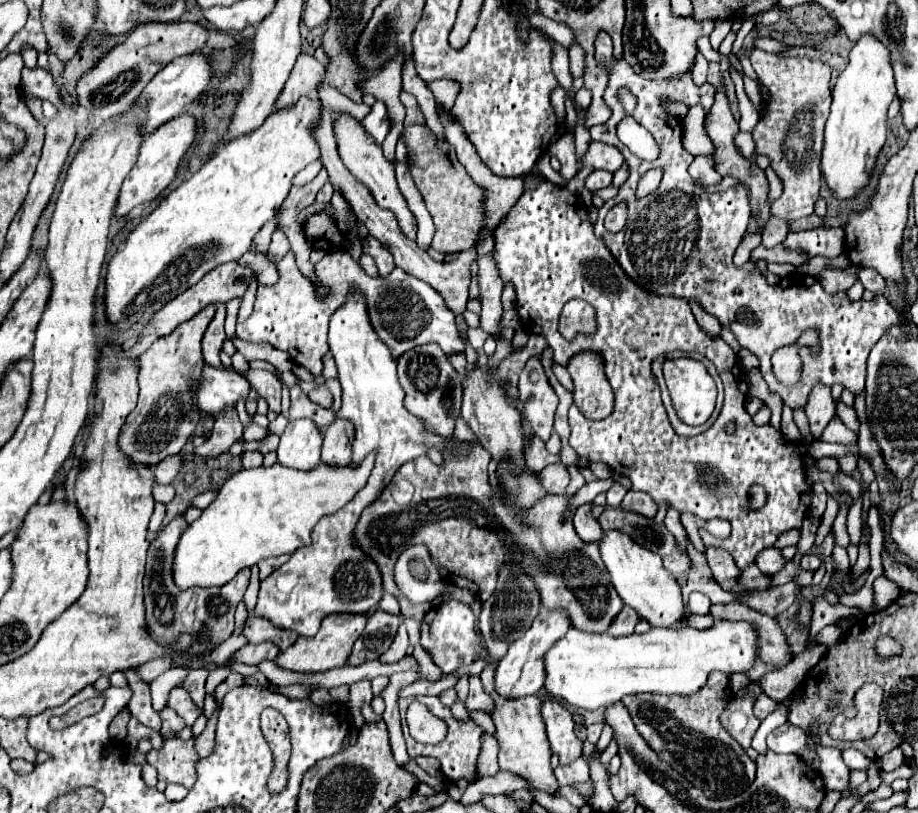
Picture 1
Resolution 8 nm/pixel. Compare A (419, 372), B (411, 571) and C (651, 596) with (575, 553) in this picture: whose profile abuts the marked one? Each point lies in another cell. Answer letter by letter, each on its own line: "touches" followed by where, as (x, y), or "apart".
A: touches (454, 426)
B: touches (432, 562)
C: touches (610, 576)

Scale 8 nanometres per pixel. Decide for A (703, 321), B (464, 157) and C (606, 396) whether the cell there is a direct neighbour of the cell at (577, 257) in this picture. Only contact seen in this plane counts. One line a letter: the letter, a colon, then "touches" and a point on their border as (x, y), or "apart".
A: touches (699, 326)
B: touches (502, 219)
C: touches (608, 382)

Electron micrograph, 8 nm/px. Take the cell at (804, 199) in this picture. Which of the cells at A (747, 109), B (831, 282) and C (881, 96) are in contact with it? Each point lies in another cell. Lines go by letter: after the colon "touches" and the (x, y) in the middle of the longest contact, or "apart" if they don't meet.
A: touches (756, 123)
B: apart
C: touches (820, 154)

